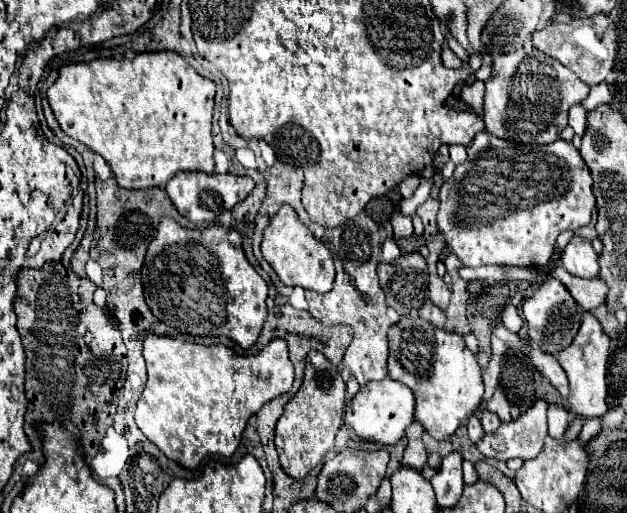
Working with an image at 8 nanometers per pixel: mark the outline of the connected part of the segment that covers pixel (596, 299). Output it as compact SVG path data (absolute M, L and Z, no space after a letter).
M557 265L551 275L555 279L559 279L567 289L569 293L573 295L573 299L587 311L599 307L601 303L605 303L605 297L607 297L607 283L601 279L601 277L595 277L595 279L581 279L581 277L575 277L575 275L569 275L567 271L563 271L563 265Z

